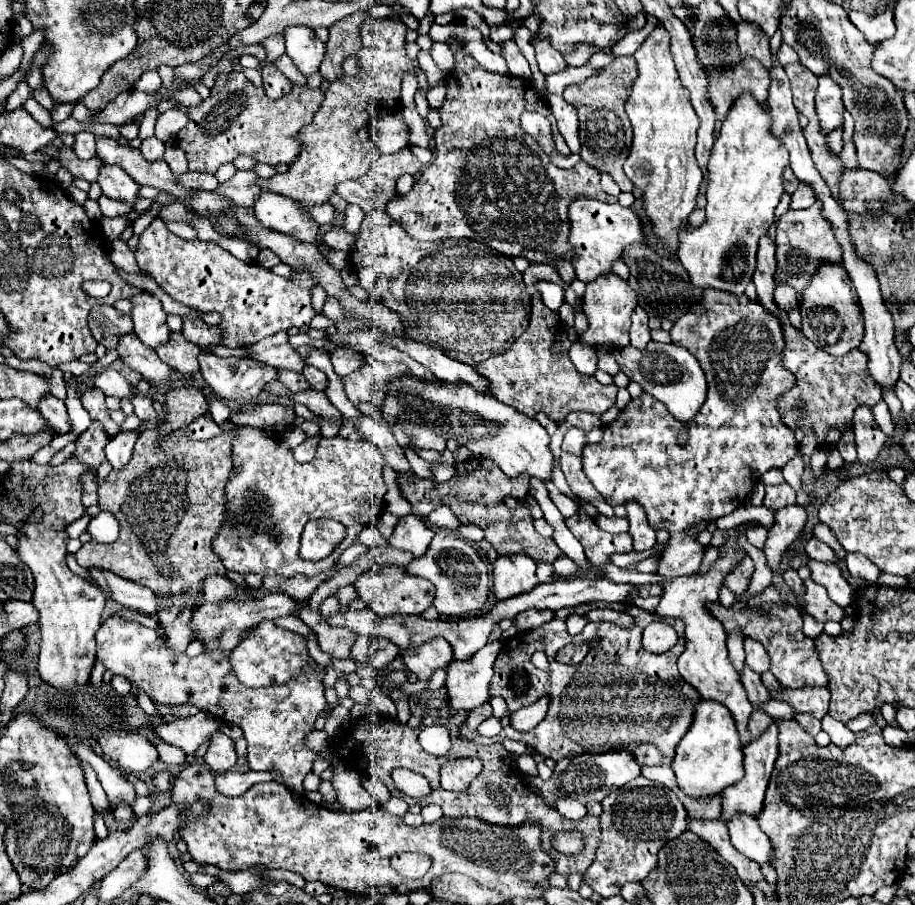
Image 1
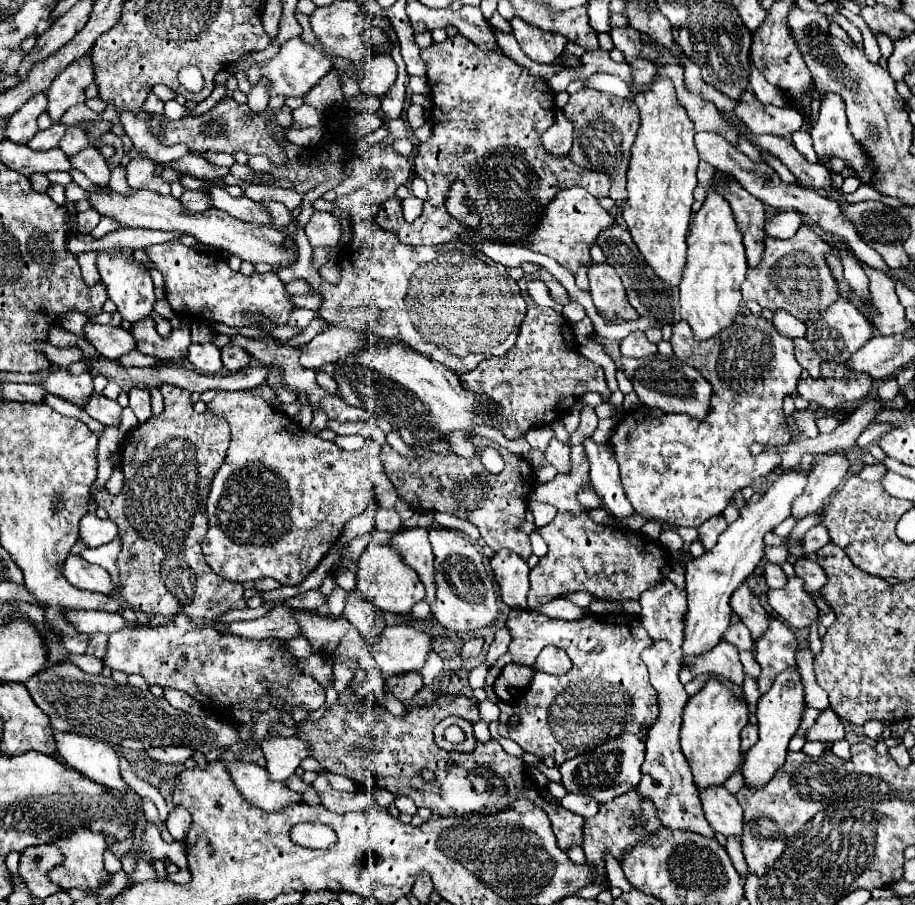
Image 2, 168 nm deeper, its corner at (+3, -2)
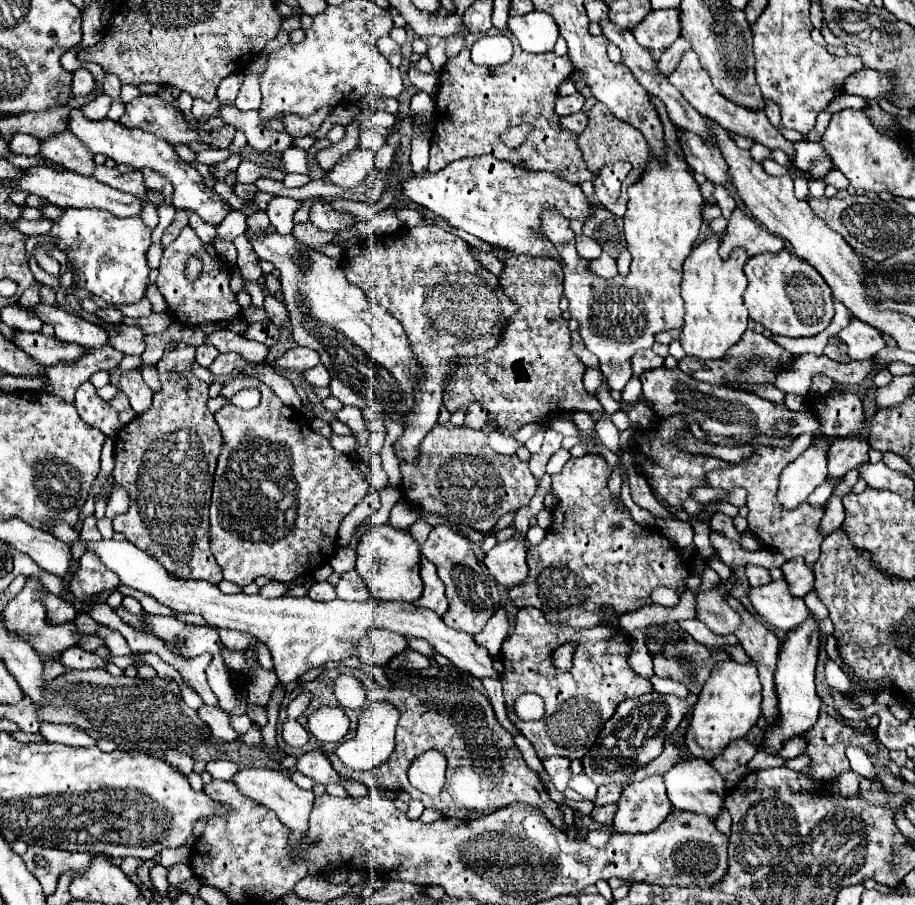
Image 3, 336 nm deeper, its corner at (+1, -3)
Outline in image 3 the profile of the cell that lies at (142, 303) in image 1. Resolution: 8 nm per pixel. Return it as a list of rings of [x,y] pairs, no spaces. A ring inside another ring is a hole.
[[[69,208],[55,220],[51,230],[59,238],[57,248],[73,258],[73,278],[77,274],[79,288],[93,292],[107,304],[137,304],[145,298],[149,286],[147,248],[151,246],[151,230],[141,218],[121,220],[103,210]]]

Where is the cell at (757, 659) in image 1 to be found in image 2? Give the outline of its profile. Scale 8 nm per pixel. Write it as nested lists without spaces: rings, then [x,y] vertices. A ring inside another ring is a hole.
[[[739,621],[737,625],[731,625],[731,627],[727,627],[727,631],[725,631],[725,635],[723,635],[723,639],[727,641],[727,643],[731,643],[731,645],[735,645],[739,651],[749,651],[751,647],[753,647],[753,639],[751,639],[751,633],[749,633],[749,629]]]

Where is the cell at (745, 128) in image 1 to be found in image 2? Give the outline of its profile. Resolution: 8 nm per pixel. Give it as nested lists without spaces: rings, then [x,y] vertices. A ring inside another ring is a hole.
[[[713,189],[691,223],[691,233],[687,235],[687,261],[679,285],[681,319],[691,327],[697,341],[711,339],[735,323],[741,309],[741,283],[745,281],[745,271],[747,257],[743,235],[737,229],[729,203]]]

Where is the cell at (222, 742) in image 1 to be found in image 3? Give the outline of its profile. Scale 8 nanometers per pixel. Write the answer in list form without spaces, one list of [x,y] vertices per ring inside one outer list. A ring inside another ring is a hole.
[[[245,768],[245,770],[239,770],[233,776],[233,782],[239,788],[239,792],[243,792],[245,798],[273,810],[277,814],[277,818],[285,826],[291,828],[291,840],[299,840],[305,834],[309,812],[311,812],[311,806],[313,806],[313,800],[315,800],[313,790],[303,790],[297,784],[293,784],[291,778],[283,776],[277,770],[269,770],[269,768]]]

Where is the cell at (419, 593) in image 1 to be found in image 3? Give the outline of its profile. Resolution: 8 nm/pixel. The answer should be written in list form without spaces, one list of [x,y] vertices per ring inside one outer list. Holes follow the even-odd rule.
[[[393,526],[371,528],[357,546],[357,572],[363,576],[371,598],[375,600],[401,600],[415,602],[423,592],[419,576],[419,544],[409,536],[407,530]]]

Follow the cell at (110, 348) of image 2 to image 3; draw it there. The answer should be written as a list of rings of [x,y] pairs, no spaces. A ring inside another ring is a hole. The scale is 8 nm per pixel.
[[[37,304],[33,306],[33,312],[43,320],[53,324],[55,328],[55,336],[65,340],[65,342],[75,342],[75,344],[83,344],[85,348],[103,348],[109,344],[109,334],[105,328],[69,314],[57,306],[47,306],[47,304]]]

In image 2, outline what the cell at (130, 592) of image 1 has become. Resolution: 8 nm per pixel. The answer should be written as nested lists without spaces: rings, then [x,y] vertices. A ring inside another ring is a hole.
[[[69,553],[65,563],[61,565],[61,573],[77,589],[99,591],[99,593],[105,593],[105,595],[109,595],[109,591],[111,591],[109,573],[103,567],[89,563],[79,555]]]

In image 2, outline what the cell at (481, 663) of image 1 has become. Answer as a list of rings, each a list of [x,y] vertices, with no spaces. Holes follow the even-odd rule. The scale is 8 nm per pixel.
[[[473,637],[473,639],[469,639],[469,641],[463,645],[463,649],[461,649],[461,657],[463,657],[463,659],[477,657],[477,655],[481,653],[483,645],[485,645],[485,641],[483,641],[481,637]]]

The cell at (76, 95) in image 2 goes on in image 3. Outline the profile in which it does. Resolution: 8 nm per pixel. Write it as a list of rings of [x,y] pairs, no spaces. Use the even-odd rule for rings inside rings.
[[[102,94],[95,98],[93,102],[81,106],[81,112],[83,116],[87,116],[89,120],[101,120],[101,118],[107,118],[110,106],[113,100],[106,94]]]

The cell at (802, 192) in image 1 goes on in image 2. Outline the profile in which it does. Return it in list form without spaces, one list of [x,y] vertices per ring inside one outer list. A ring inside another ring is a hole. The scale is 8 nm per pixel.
[[[785,211],[785,213],[771,217],[771,221],[765,223],[765,235],[775,237],[775,239],[789,239],[793,237],[793,233],[797,233],[799,225],[801,225],[799,213]]]

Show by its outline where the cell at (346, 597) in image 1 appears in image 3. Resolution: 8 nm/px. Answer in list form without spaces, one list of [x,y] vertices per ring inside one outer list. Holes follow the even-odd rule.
[[[351,540],[347,548],[339,548],[335,558],[331,560],[331,566],[335,570],[335,574],[343,576],[345,572],[355,568],[355,548],[357,548],[357,540]]]

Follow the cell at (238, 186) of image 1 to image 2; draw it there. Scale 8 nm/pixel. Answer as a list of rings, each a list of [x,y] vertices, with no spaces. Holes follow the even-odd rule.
[[[185,191],[179,197],[179,201],[187,211],[193,211],[193,213],[209,209],[209,195],[207,193],[203,195],[203,191]]]

